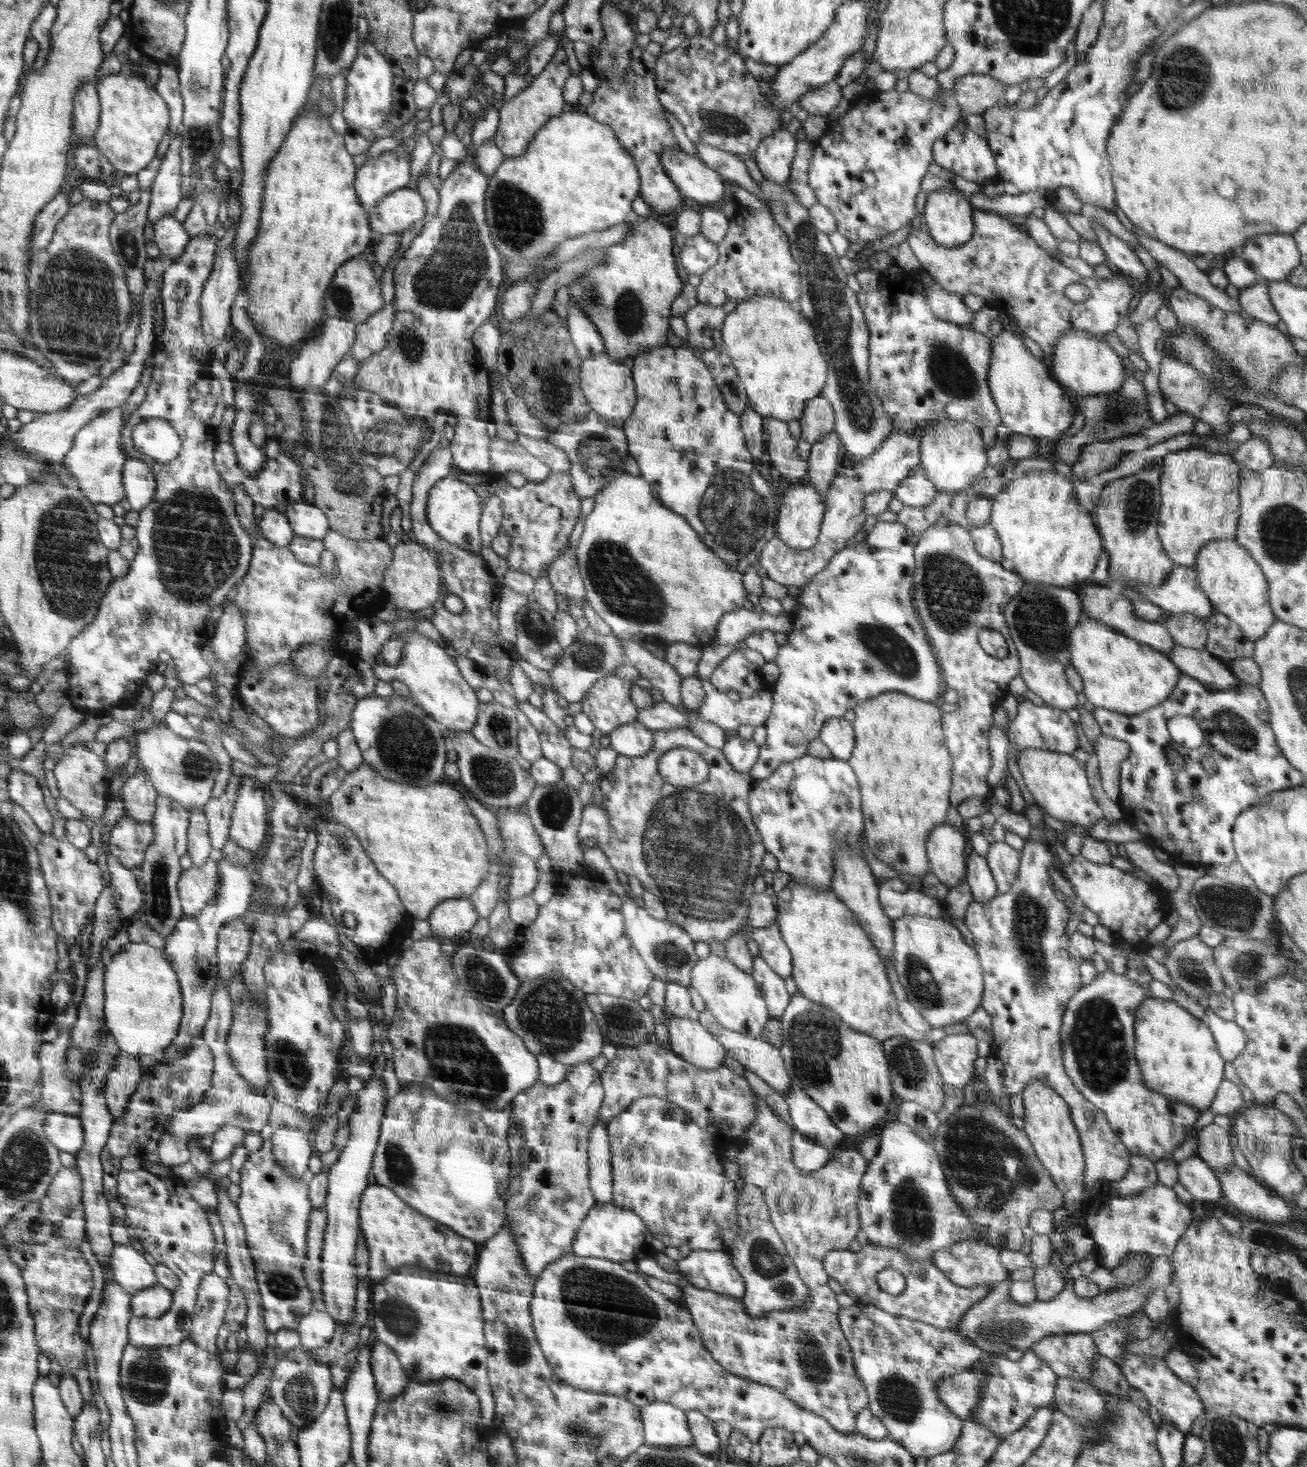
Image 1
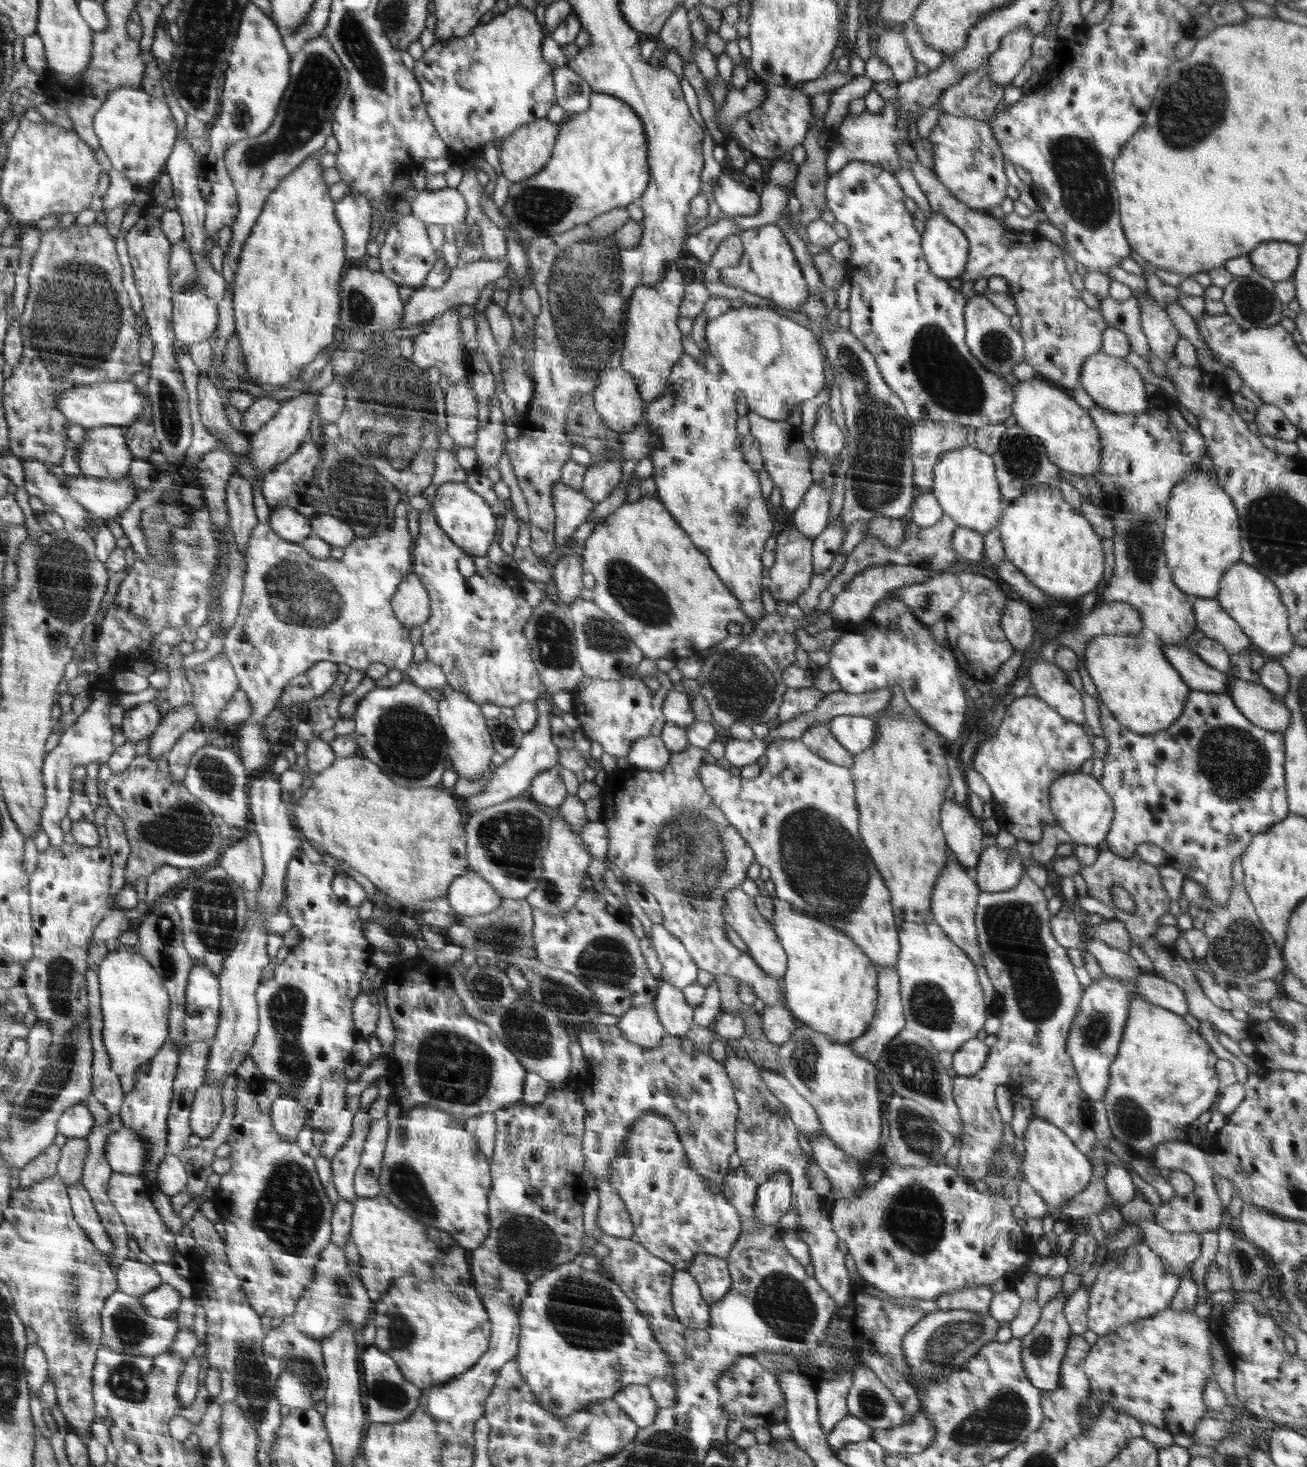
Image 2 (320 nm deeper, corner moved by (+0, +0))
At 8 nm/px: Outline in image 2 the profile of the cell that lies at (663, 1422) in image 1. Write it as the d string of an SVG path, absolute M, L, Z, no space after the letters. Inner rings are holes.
M625 1386L620 1392L614 1394L612 1399L619 1403L640 1427L654 1424L655 1414L658 1413L659 1408L647 1386Z

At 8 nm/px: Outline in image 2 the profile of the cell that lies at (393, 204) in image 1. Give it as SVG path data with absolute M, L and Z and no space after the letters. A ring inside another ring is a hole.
M457 188L414 190L414 196L415 199L411 203L412 214L426 224L456 226L468 218L465 198Z

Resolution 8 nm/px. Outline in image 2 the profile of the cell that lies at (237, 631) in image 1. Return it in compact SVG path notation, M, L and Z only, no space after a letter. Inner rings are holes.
M224 651L210 662L188 670L186 678L193 690L192 705L197 714L198 726L221 730L217 718L239 688L239 680Z

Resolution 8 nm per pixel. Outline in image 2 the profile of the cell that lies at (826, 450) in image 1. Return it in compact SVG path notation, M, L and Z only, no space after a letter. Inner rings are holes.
M820 485L810 486L798 509L794 512L794 527L814 541L829 523L831 492Z

